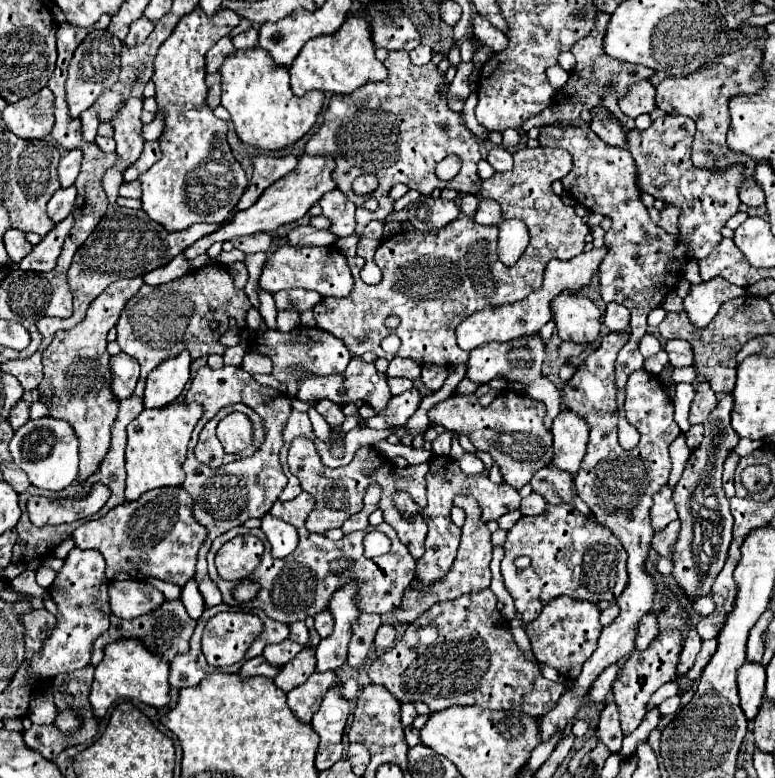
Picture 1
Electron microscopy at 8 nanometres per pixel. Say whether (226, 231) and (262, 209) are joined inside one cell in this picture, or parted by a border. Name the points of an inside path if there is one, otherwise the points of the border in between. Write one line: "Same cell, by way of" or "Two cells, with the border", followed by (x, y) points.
Same cell, by way of (246, 226)

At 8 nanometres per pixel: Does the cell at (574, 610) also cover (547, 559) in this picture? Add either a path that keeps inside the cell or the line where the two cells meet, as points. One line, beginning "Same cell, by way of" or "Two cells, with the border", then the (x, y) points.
Two cells, with the border (524, 622), (537, 619), (546, 603), (561, 596), (568, 596), (572, 599), (597, 604)

